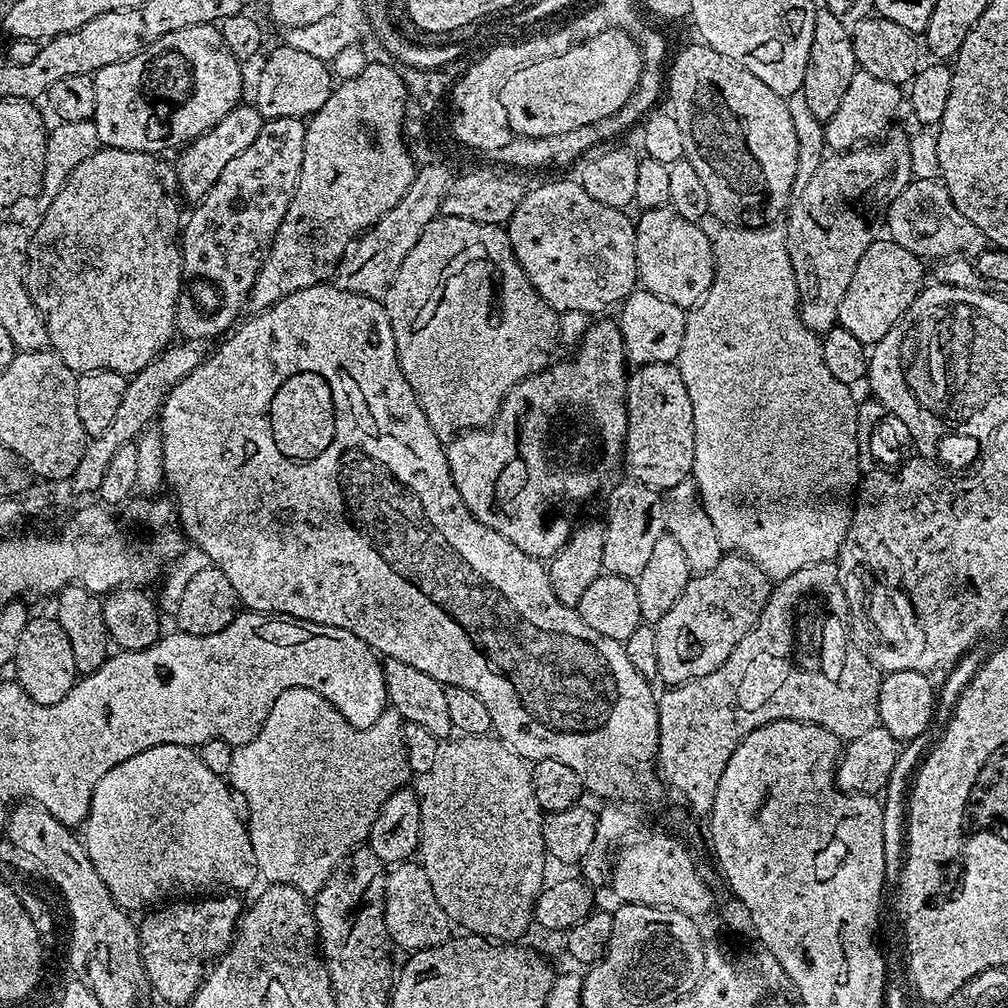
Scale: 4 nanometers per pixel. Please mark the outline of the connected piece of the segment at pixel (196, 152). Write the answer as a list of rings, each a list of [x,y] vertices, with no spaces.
[[[241,102],[234,110],[230,110],[230,114],[226,114],[226,118],[222,118],[222,122],[218,122],[209,132],[204,132],[187,145],[176,160],[176,180],[180,183],[181,192],[179,195],[185,201],[203,200],[206,193],[214,186],[214,182],[218,182],[218,174],[226,170],[230,158],[238,158],[238,154],[242,154],[242,150],[246,150],[246,146],[250,146],[250,142],[258,138],[264,122],[264,115],[256,109],[255,103]]]

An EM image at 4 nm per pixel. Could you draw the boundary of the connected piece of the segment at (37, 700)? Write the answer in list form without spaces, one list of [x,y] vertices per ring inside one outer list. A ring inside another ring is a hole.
[[[33,615],[29,619],[22,638],[18,638],[15,668],[15,679],[35,704],[57,704],[70,694],[78,679],[74,649],[70,647],[70,638],[66,638],[66,630],[51,615]]]

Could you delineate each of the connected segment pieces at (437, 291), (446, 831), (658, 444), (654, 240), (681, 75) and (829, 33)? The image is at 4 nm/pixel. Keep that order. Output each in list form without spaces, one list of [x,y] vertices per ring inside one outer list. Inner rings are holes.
[[[443,214],[437,216],[430,222],[430,226],[426,226],[426,230],[422,230],[422,238],[418,238],[418,242],[414,242],[414,250],[410,250],[410,254],[406,254],[406,258],[402,262],[394,282],[388,287],[382,303],[385,310],[388,311],[390,326],[394,330],[394,342],[398,350],[402,374],[406,374],[406,382],[410,382],[430,426],[442,438],[451,438],[468,431],[469,428],[488,427],[499,414],[500,403],[504,401],[506,394],[515,384],[536,372],[545,371],[553,363],[552,355],[556,352],[556,339],[560,336],[561,317],[555,308],[550,307],[540,297],[538,290],[528,281],[528,275],[516,260],[516,254],[508,241],[507,231],[499,224],[483,224]]]
[[[457,735],[449,739],[443,745],[438,754],[438,762],[434,762],[434,770],[430,770],[427,776],[423,777],[424,792],[419,793],[420,813],[422,814],[422,826],[420,827],[420,847],[418,849],[419,863],[423,864],[426,870],[426,878],[430,878],[430,886],[434,890],[434,898],[438,898],[438,906],[446,910],[449,920],[453,925],[460,924],[465,933],[482,936],[497,942],[516,942],[520,935],[531,925],[536,910],[536,900],[540,892],[546,886],[544,880],[544,817],[545,813],[538,806],[538,798],[534,794],[534,782],[532,781],[532,764],[524,760],[513,748],[508,747],[503,740],[495,735],[466,736]]]
[[[645,364],[635,369],[630,380],[628,397],[628,443],[627,455],[632,460],[631,479],[647,488],[667,490],[678,486],[678,482],[692,476],[694,466],[694,406],[690,402],[690,390],[682,378],[679,367],[671,364]]]
[[[671,206],[662,208],[646,208],[639,213],[636,226],[636,261],[638,262],[639,283],[643,291],[658,294],[658,298],[666,298],[679,308],[691,310],[704,299],[707,292],[713,291],[714,281],[718,276],[718,252],[714,240],[703,232],[700,224],[682,218]]]
[[[703,42],[695,43],[682,49],[676,61],[674,56],[667,69],[666,102],[668,100],[667,107],[682,130],[684,155],[690,166],[698,170],[706,186],[711,215],[724,220],[720,222],[725,225],[744,226],[749,223],[748,212],[760,212],[765,208],[768,212],[783,213],[794,196],[799,150],[787,99],[770,90],[762,78],[754,78],[754,74],[738,62],[718,54],[718,50]]]
[[[817,7],[814,18],[814,38],[810,42],[810,58],[802,89],[807,105],[810,106],[811,113],[816,119],[823,122],[832,119],[834,110],[838,110],[846,90],[850,90],[850,78],[854,78],[856,71],[858,65],[854,58],[851,31],[842,22],[838,22],[838,18],[834,18],[834,14],[830,14],[828,8]]]

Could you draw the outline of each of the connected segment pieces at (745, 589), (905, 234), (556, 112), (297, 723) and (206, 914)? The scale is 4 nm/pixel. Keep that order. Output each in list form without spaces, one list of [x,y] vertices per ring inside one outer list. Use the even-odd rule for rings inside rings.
[[[726,554],[714,566],[714,570],[706,570],[693,575],[689,579],[686,590],[678,594],[678,602],[662,614],[662,618],[655,621],[656,637],[658,638],[658,670],[656,676],[664,679],[665,685],[685,684],[694,678],[702,678],[706,674],[714,674],[726,658],[750,634],[750,630],[758,622],[762,610],[766,606],[768,596],[772,593],[773,581],[768,579],[768,575],[759,568],[753,560],[739,554]]]
[[[912,179],[894,198],[892,204],[887,205],[886,220],[888,216],[887,235],[898,246],[906,246],[916,256],[927,258],[929,256],[932,262],[949,259],[953,256],[962,256],[965,258],[975,258],[989,247],[988,239],[954,206],[946,186],[939,179],[918,180]]]
[[[618,27],[576,44],[575,51],[560,55],[559,60],[549,60],[540,67],[520,72],[508,84],[506,95],[508,112],[519,128],[517,136],[546,138],[612,116],[636,89],[643,65],[637,37]]]
[[[295,688],[286,690],[286,694],[278,694],[278,702],[274,702],[274,710],[266,718],[262,730],[258,732],[254,739],[245,744],[234,747],[233,765],[230,766],[230,774],[226,778],[229,785],[239,795],[246,798],[248,803],[247,826],[250,834],[250,846],[254,846],[254,858],[260,871],[260,876],[268,884],[285,884],[294,886],[304,896],[314,898],[322,890],[322,886],[330,878],[330,874],[338,865],[351,856],[352,849],[363,845],[368,838],[368,832],[372,829],[372,823],[378,818],[382,806],[396,792],[397,788],[403,788],[409,783],[410,769],[408,766],[408,754],[406,752],[406,742],[404,741],[405,721],[400,719],[399,714],[394,710],[386,710],[374,722],[374,726],[369,728],[355,728],[342,716],[340,711],[322,694],[314,690],[305,688]]]
[[[217,894],[211,898],[184,898],[179,902],[168,902],[163,906],[157,907],[155,910],[149,911],[148,916],[143,921],[139,921],[138,927],[140,930],[140,956],[144,960],[144,973],[148,975],[148,982],[151,991],[156,991],[162,999],[168,1004],[180,1004],[180,1006],[187,1006],[188,1003],[194,998],[194,994],[200,988],[200,982],[206,975],[206,966],[211,965],[213,961],[224,955],[228,950],[229,944],[232,942],[233,936],[236,934],[237,927],[242,917],[242,908],[240,910],[240,904],[235,895],[232,894]]]

